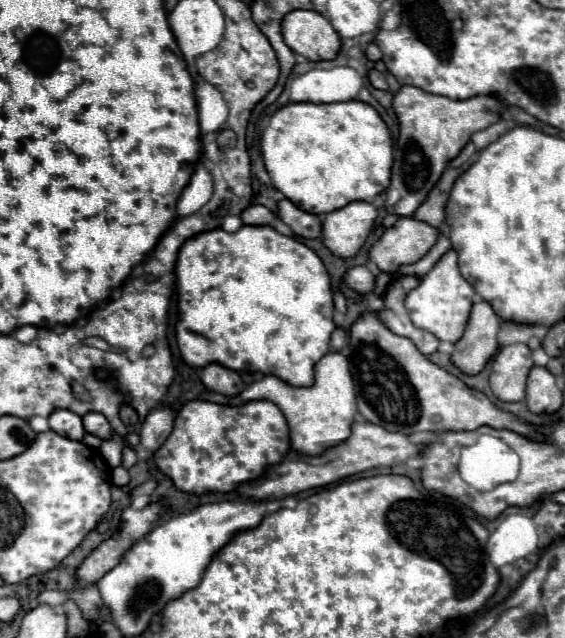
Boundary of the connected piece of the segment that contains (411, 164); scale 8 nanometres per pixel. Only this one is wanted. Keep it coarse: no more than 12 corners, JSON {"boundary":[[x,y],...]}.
{"boundary":[[394,97],[400,135],[386,211],[410,217],[496,97]]}

